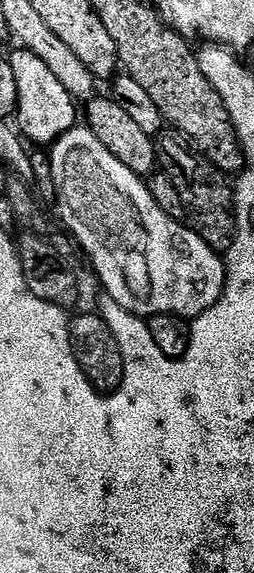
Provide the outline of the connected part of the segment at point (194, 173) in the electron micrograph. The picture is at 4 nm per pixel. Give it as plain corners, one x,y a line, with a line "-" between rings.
173,141
167,142
165,149
163,145
159,153
160,168
173,180
175,187
179,187
179,199
189,228
197,232
216,253
228,254
237,234
234,186
230,178
204,155
185,145
176,145

